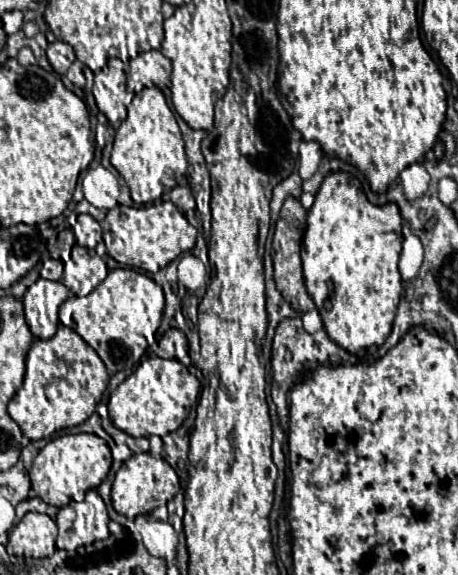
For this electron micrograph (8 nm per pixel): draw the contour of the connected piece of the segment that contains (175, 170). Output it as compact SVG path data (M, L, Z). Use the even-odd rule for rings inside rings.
M149 87L137 93L127 111L127 119L115 133L111 165L125 179L131 191L131 199L141 205L163 197L165 191L171 191L175 185L179 185L179 179L187 171L187 157L175 115L171 113L163 93L157 87Z

